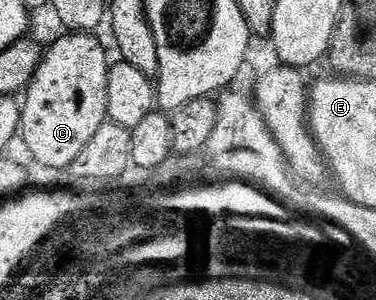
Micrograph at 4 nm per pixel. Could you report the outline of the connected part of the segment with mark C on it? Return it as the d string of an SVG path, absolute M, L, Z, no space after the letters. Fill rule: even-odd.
M64 34L61 40L53 42L40 57L40 65L34 78L22 96L20 110L19 139L24 139L24 148L44 168L66 170L78 158L80 151L94 138L98 126L108 120L106 106L106 82L110 61L105 52L105 45L96 41L92 34Z

